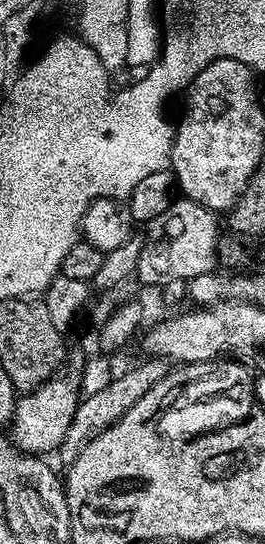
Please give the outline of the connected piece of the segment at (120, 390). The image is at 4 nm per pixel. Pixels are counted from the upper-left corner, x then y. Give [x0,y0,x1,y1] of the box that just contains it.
[58,356,172,465]

